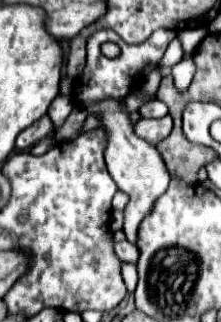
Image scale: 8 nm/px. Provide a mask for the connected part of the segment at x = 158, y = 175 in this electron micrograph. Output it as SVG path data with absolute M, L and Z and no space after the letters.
M124 97L118 99L102 99L98 103L92 103L86 107L88 115L94 115L100 119L100 127L106 131L106 151L104 159L108 165L108 171L116 185L129 195L128 205L124 209L123 231L126 239L136 245L138 223L142 221L153 209L154 203L168 189L168 171L162 161L162 155L154 145L144 141L142 137L136 135L134 123L130 119L130 113L124 107Z

